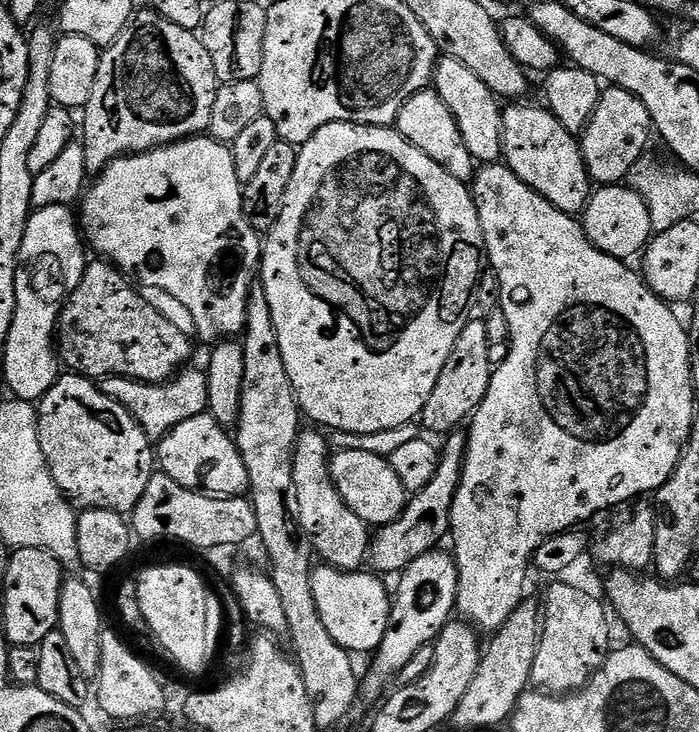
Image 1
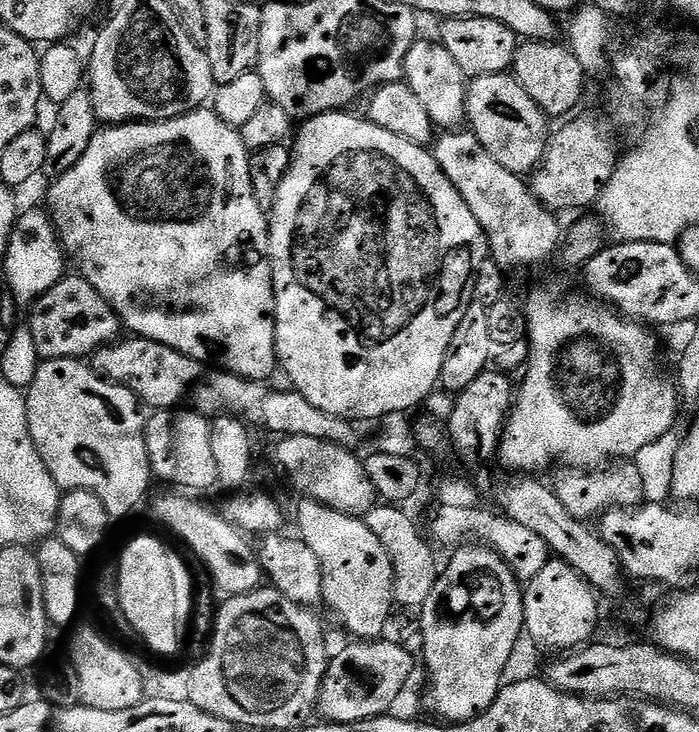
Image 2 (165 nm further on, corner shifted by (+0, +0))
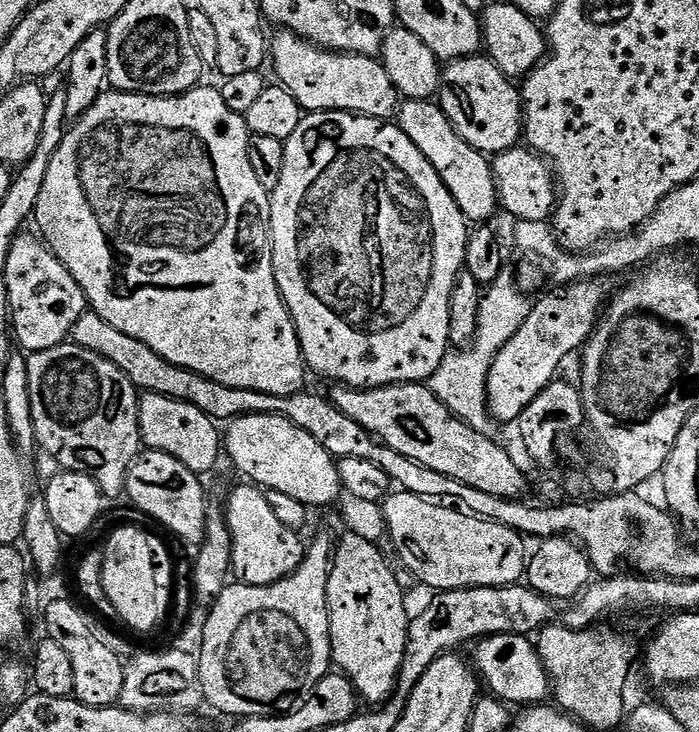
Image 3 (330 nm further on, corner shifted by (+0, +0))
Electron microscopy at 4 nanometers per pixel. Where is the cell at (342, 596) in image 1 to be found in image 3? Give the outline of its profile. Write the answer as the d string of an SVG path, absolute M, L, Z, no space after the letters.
M244 482L228 496L226 515L232 535L232 572L237 581L250 586L266 586L285 580L304 560L305 541L300 541L293 529L282 526L282 521L270 510L267 495L259 487Z

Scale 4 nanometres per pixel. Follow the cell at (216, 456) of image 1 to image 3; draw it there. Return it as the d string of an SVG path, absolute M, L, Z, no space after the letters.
M153 392L143 393L140 397L140 438L145 449L162 454L170 454L170 458L178 458L182 466L192 472L205 474L216 463L222 460L222 432L217 421L212 420L198 406L190 406L186 402L178 402L174 398L166 398Z

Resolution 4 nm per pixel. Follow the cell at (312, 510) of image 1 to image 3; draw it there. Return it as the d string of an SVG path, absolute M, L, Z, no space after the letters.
M349 531L339 537L336 550L332 554L330 578L328 579L328 617L330 618L330 638L332 639L332 662L348 677L356 688L361 701L369 700L369 705L380 706L391 700L396 691L396 679L404 661L408 621L404 605L405 589L400 588L400 580L392 573L386 557L380 553L377 541L367 541Z

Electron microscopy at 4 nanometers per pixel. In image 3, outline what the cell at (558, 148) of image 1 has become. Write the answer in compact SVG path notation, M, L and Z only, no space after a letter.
M487 55L445 63L440 73L438 103L456 133L482 153L505 152L521 143L524 130L521 89Z

